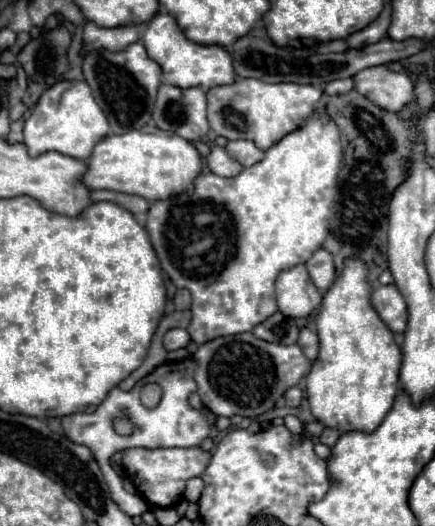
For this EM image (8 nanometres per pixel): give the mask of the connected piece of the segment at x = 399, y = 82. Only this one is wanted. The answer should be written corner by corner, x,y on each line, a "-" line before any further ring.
383,65
359,71
355,77
355,91
365,95
377,107
399,113
405,105
415,101
415,83
405,73
387,71

